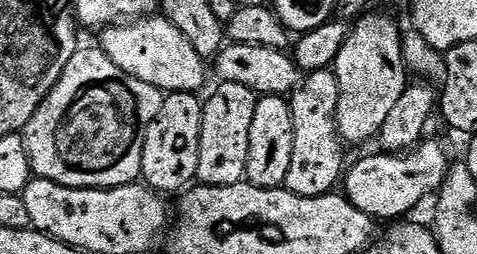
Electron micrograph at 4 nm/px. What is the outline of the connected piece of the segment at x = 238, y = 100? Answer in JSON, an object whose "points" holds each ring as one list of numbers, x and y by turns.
{"points":[[220,82,219,88,203,103,201,149,195,179,205,187,228,187,244,182,249,161,249,129,257,109,253,89,236,83]]}

